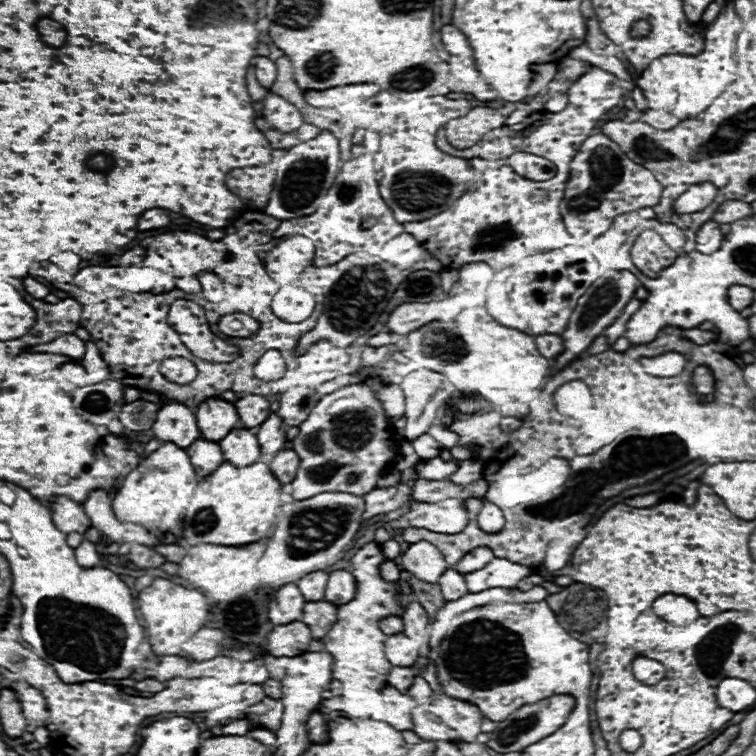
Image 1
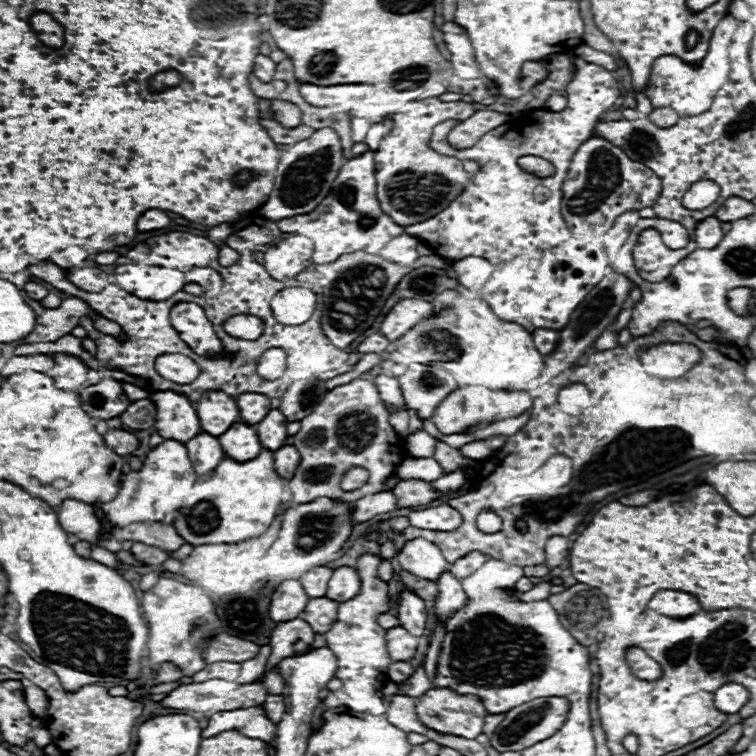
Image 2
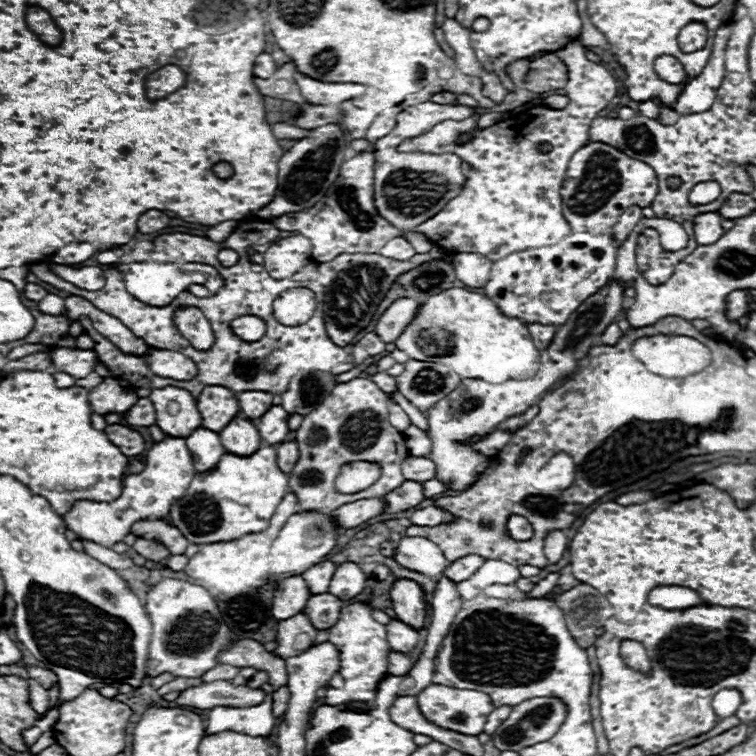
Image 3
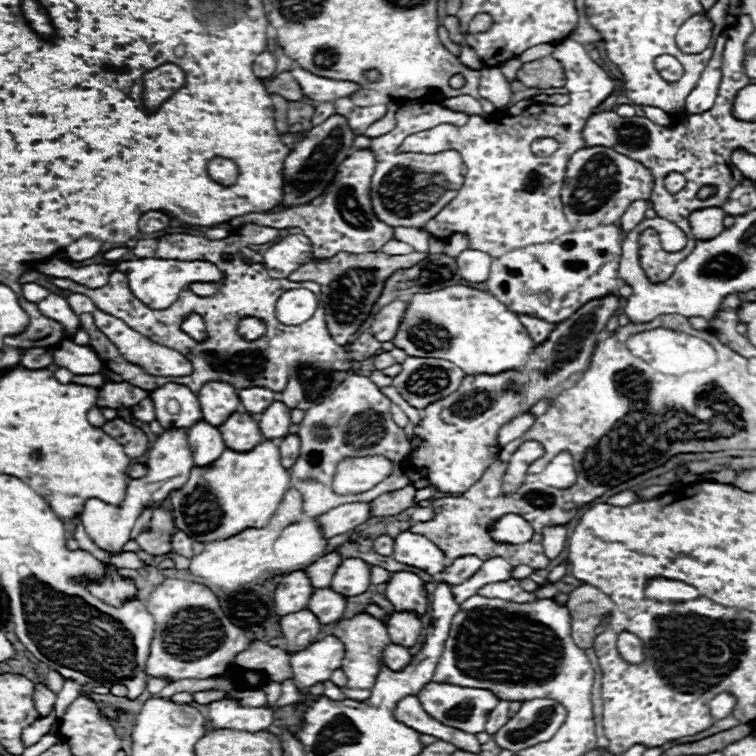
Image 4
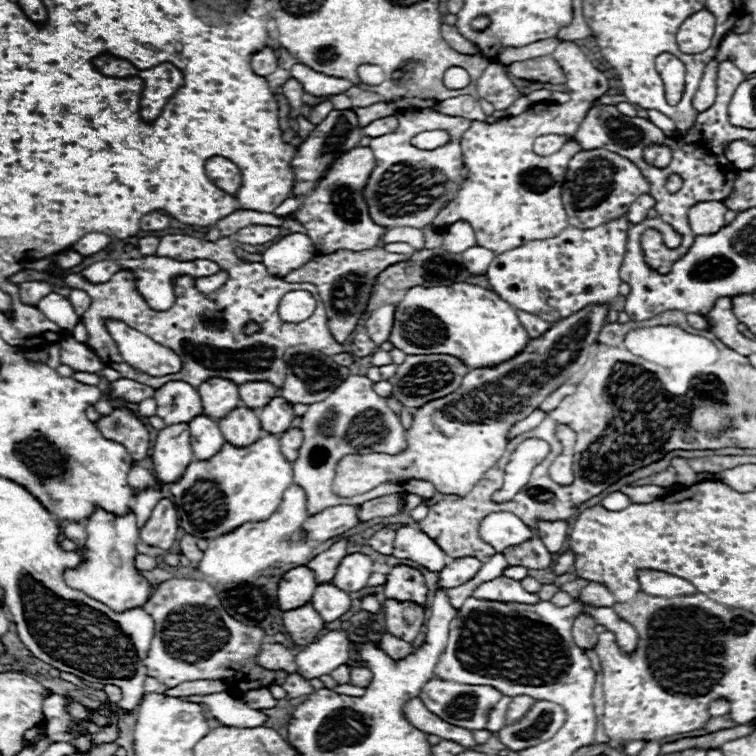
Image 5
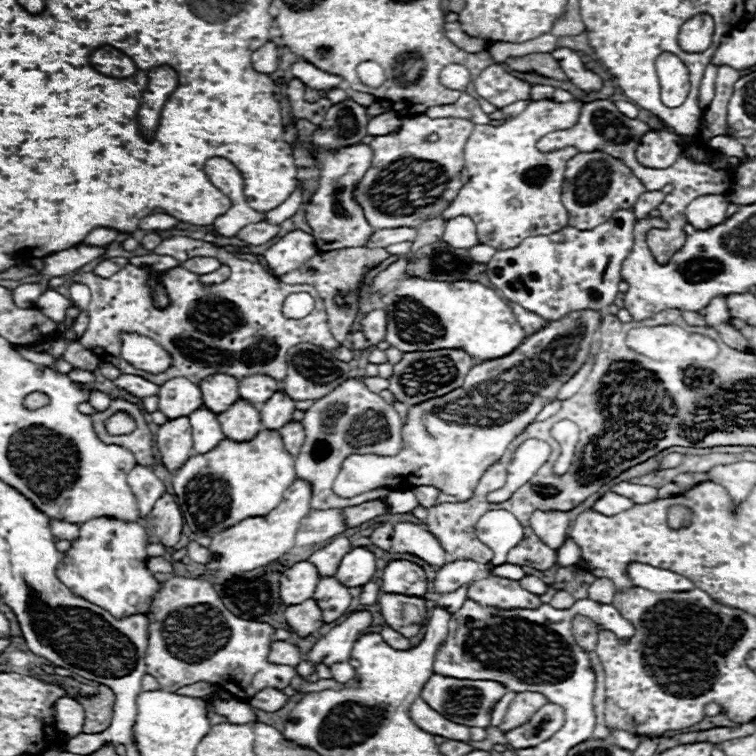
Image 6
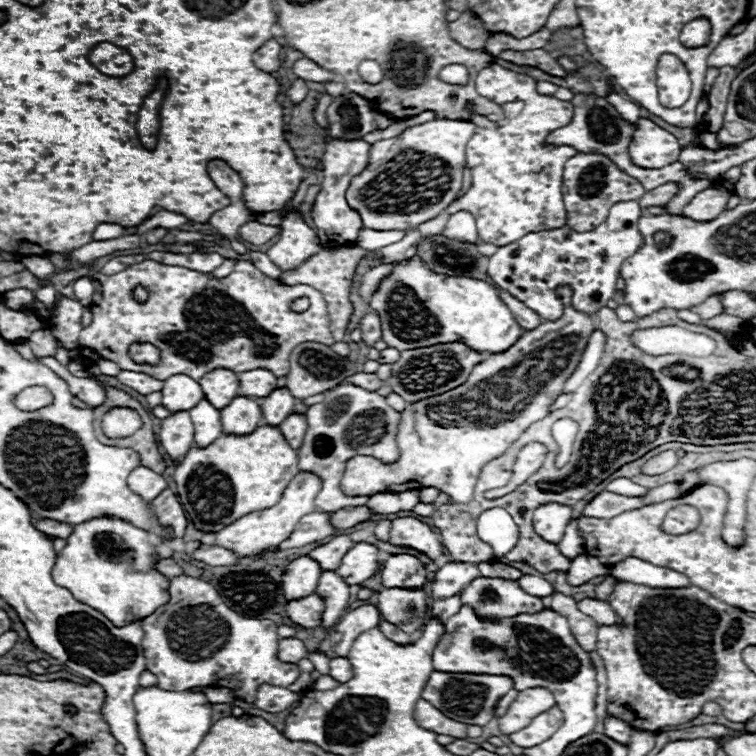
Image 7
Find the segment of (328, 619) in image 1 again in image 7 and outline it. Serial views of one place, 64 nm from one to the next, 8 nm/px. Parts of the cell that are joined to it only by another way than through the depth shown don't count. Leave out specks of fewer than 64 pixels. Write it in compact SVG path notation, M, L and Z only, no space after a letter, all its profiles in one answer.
M324 570L320 576L320 582L316 586L316 592L324 598L324 614L322 614L322 628L328 628L338 622L342 616L342 610L350 602L346 580L336 570Z

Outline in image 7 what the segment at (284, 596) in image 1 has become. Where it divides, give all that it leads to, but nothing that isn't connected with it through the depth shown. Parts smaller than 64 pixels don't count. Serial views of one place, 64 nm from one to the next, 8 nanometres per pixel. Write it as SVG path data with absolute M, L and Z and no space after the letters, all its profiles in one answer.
M300 556L292 560L282 576L282 590L288 600L298 600L312 594L318 586L322 574L320 564L310 556Z

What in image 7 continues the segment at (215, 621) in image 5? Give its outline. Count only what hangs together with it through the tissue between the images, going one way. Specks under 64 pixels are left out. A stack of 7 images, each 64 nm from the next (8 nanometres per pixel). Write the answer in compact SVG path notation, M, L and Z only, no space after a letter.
M178 576L170 580L170 602L158 608L152 616L148 616L142 622L144 638L144 658L146 658L146 670L156 674L158 684L164 690L190 690L196 686L226 686L234 690L236 698L242 702L252 704L256 698L256 690L262 682L270 682L274 686L290 686L298 680L300 668L298 664L282 662L278 654L278 642L280 636L276 632L276 624L272 620L258 620L258 618L246 618L236 614L232 608L228 608L222 600L222 596L216 592L216 588L204 580L192 578L192 576Z

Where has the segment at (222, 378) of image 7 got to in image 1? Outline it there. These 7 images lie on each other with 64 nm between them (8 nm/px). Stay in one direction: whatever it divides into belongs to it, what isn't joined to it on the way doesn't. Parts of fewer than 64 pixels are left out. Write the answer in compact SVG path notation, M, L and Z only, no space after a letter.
M218 396L202 400L202 404L196 408L196 420L202 436L212 442L220 442L230 430L242 426L238 410L234 410L234 402Z

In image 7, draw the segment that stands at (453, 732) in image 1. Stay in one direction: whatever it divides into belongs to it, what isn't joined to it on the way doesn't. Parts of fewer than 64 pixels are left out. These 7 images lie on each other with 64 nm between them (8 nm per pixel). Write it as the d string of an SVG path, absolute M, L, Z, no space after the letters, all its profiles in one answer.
M436 672L430 674L422 698L434 704L442 714L456 722L464 724L476 724L484 726L494 718L494 710L498 700L514 688L514 680L510 676L494 676L494 674L446 674L446 672Z

